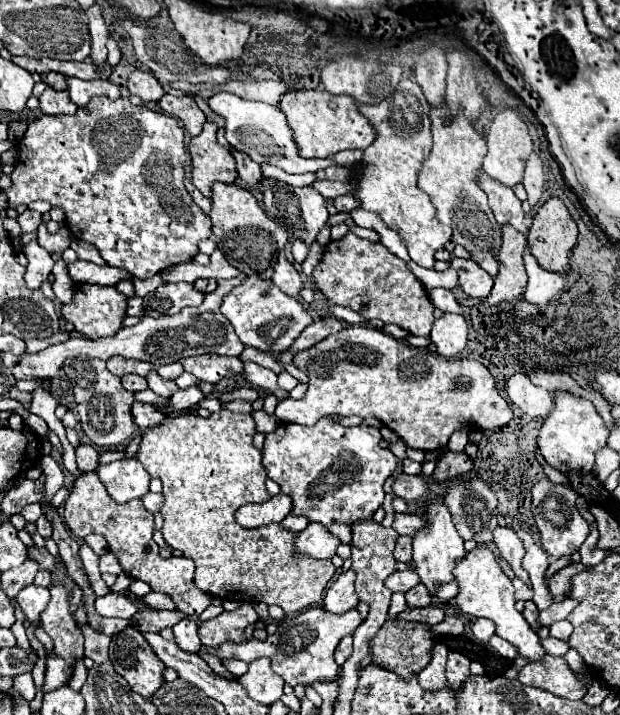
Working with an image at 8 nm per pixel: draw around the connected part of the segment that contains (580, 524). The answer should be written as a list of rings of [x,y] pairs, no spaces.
[[[549,478],[537,480],[531,488],[531,512],[533,512],[535,524],[539,528],[541,546],[553,558],[561,558],[565,554],[579,550],[579,546],[589,536],[589,524],[583,520],[583,516],[575,508],[577,496],[579,494],[569,484],[555,484]]]

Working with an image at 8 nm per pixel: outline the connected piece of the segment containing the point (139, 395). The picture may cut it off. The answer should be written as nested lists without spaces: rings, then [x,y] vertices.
[[[149,388],[143,391],[139,391],[135,393],[135,400],[138,402],[149,403],[154,406],[162,406],[167,405],[169,399],[162,398],[156,395],[152,390]]]

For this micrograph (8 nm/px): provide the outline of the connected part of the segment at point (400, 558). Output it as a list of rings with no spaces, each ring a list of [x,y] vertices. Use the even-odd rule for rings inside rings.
[[[399,536],[393,552],[397,562],[409,562],[411,560],[411,536]]]

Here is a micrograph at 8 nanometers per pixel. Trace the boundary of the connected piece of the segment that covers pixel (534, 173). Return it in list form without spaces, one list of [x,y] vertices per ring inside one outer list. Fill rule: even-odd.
[[[531,154],[527,160],[523,186],[527,190],[527,202],[531,206],[535,206],[539,196],[541,196],[541,190],[543,190],[543,164],[541,164],[541,158],[537,154]]]

